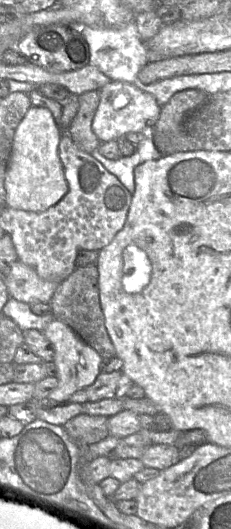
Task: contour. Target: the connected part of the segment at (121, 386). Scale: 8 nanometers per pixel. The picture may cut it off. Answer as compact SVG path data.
M120 370L110 373L101 372L94 383L84 389L88 401L96 402L102 399L123 398L133 385L133 381Z

